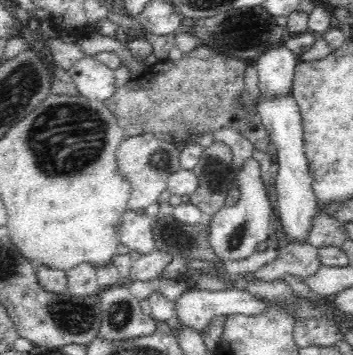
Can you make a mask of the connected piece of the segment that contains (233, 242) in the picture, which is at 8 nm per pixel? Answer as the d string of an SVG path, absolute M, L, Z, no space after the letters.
M248 159L241 166L237 166L235 172L241 198L237 200L235 206L223 206L217 214L208 218L205 224L210 234L209 242L220 260L243 260L257 252L259 242L267 241L269 238L273 206L269 202L271 199L268 199L261 180L261 164L255 159Z

